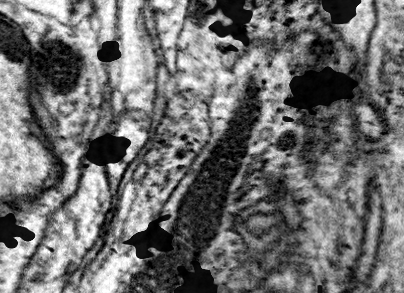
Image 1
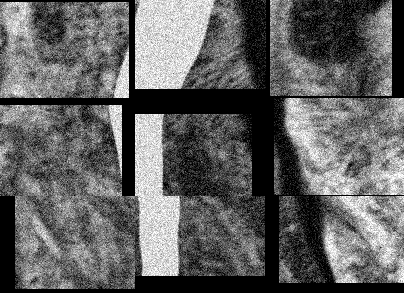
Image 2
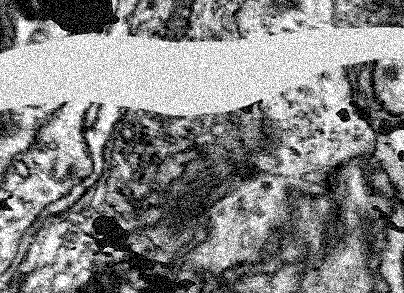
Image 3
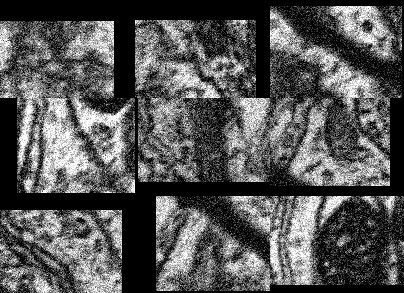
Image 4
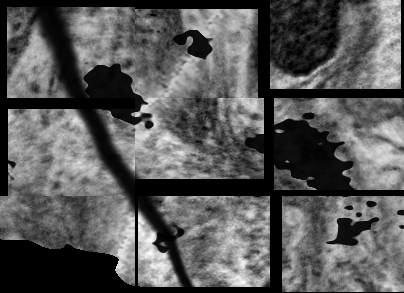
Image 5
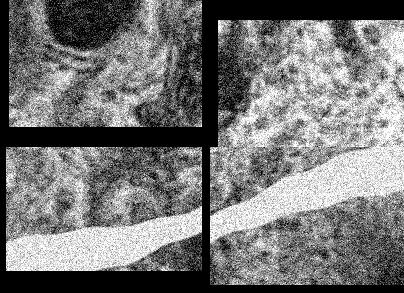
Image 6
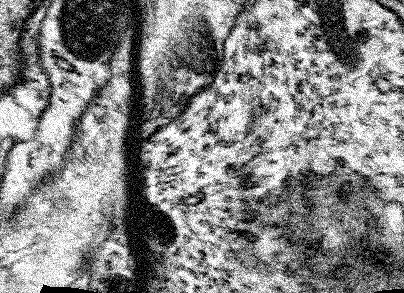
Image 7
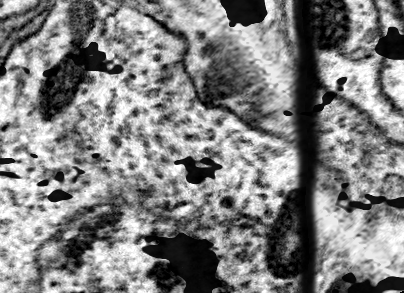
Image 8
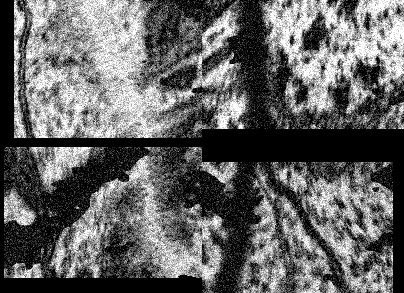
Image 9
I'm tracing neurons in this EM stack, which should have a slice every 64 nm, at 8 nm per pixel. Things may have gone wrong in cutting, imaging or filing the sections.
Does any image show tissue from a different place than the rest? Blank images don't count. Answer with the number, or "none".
9

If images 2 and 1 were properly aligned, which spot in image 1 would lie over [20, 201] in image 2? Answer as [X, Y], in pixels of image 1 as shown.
[392, 250]

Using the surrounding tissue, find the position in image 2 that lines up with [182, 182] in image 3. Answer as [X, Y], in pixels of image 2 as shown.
[209, 168]

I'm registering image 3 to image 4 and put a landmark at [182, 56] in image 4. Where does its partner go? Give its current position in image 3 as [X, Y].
[204, 134]

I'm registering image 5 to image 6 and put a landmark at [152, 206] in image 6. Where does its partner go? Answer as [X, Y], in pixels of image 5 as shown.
[264, 221]

